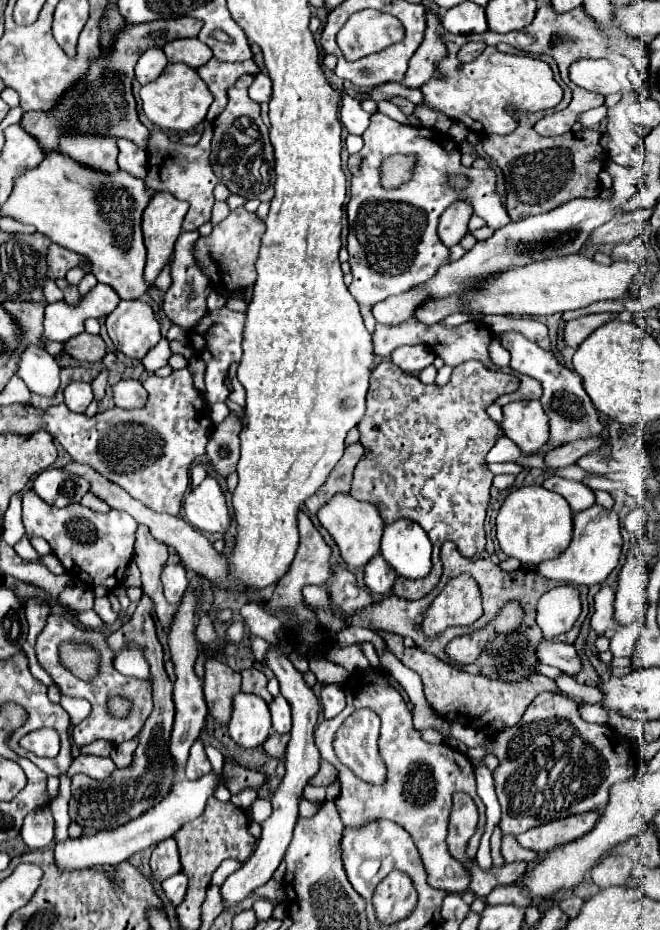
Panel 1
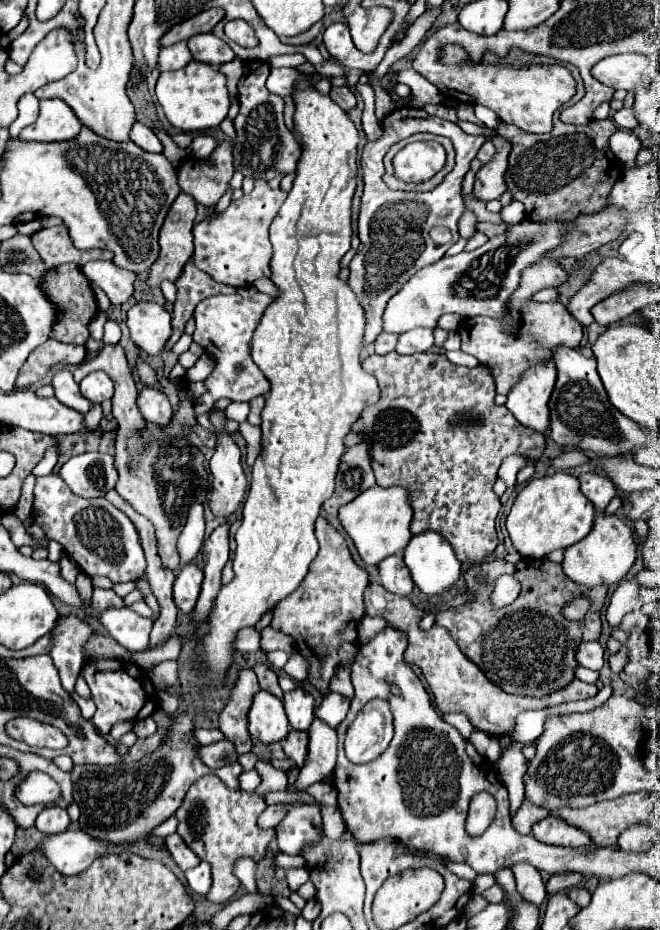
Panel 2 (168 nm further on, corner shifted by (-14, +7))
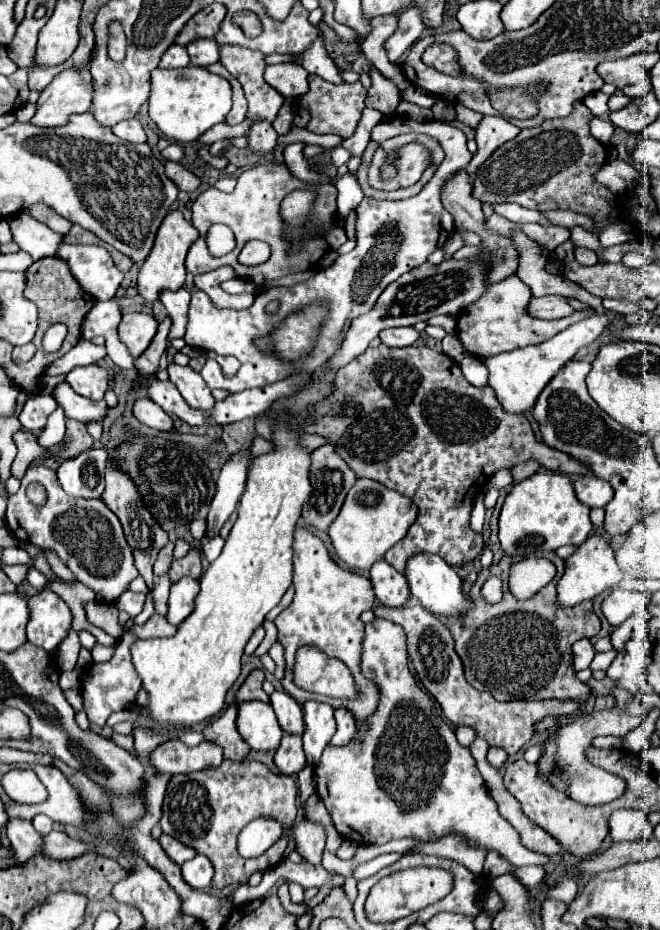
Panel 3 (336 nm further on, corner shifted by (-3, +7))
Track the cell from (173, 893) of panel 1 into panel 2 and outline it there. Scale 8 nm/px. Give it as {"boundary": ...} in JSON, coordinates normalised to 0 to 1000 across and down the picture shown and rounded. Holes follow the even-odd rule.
{"boundary":[[[303,927],[297,933],[288,933],[282,938],[282,946],[285,953],[300,959],[300,961],[315,961],[318,953],[321,953],[321,944],[318,944],[318,929],[315,927]]]}

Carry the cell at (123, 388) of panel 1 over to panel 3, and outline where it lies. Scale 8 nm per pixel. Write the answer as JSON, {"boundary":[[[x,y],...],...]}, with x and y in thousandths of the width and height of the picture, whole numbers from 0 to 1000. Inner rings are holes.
{"boundary":[[[208,428],[202,434],[202,447],[235,462],[244,465],[259,465],[262,462],[262,452],[256,445],[250,445],[235,432],[229,432],[226,428]]]}

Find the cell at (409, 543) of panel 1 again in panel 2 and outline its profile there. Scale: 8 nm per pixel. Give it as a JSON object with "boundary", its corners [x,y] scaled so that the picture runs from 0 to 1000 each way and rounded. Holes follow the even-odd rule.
{"boundary":[[[658,572],[624,576],[621,585],[612,591],[612,604],[621,611],[627,628],[636,632],[636,637],[642,637],[652,643],[661,643],[670,637],[676,637],[697,622],[697,609],[700,609],[697,602],[688,598],[685,587],[667,574],[658,574]]]}

